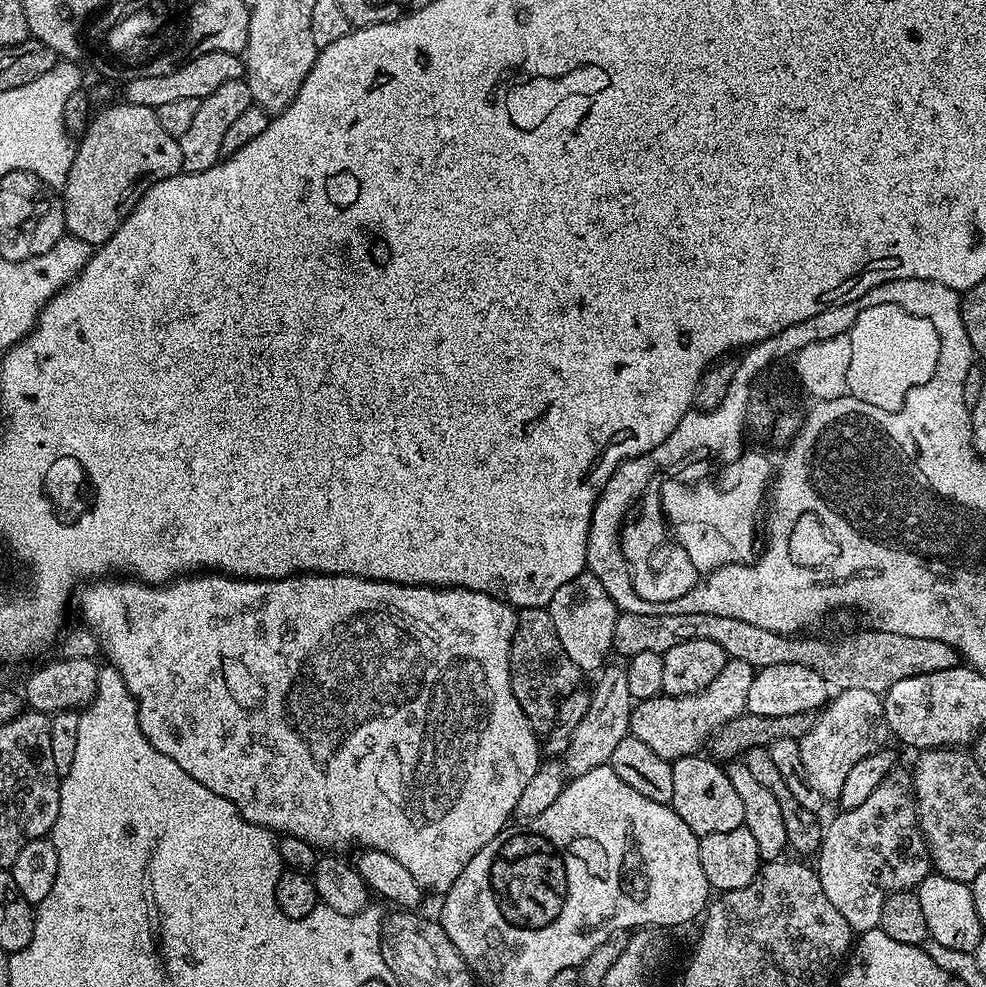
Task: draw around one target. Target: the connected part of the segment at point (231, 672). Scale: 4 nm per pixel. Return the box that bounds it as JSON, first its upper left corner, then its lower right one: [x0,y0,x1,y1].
[78,572,542,891]

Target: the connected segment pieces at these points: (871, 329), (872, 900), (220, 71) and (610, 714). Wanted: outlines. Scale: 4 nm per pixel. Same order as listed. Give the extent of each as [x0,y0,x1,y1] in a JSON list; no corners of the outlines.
[[848,308,932,408],[814,767,930,934],[123,52,245,108],[562,667,634,777]]

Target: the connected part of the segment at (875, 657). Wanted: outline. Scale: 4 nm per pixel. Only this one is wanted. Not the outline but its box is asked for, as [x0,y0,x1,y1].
[612,612,962,694]

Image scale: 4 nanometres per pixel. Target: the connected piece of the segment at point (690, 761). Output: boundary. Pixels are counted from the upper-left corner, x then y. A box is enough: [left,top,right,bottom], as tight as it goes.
[671,754,744,836]

